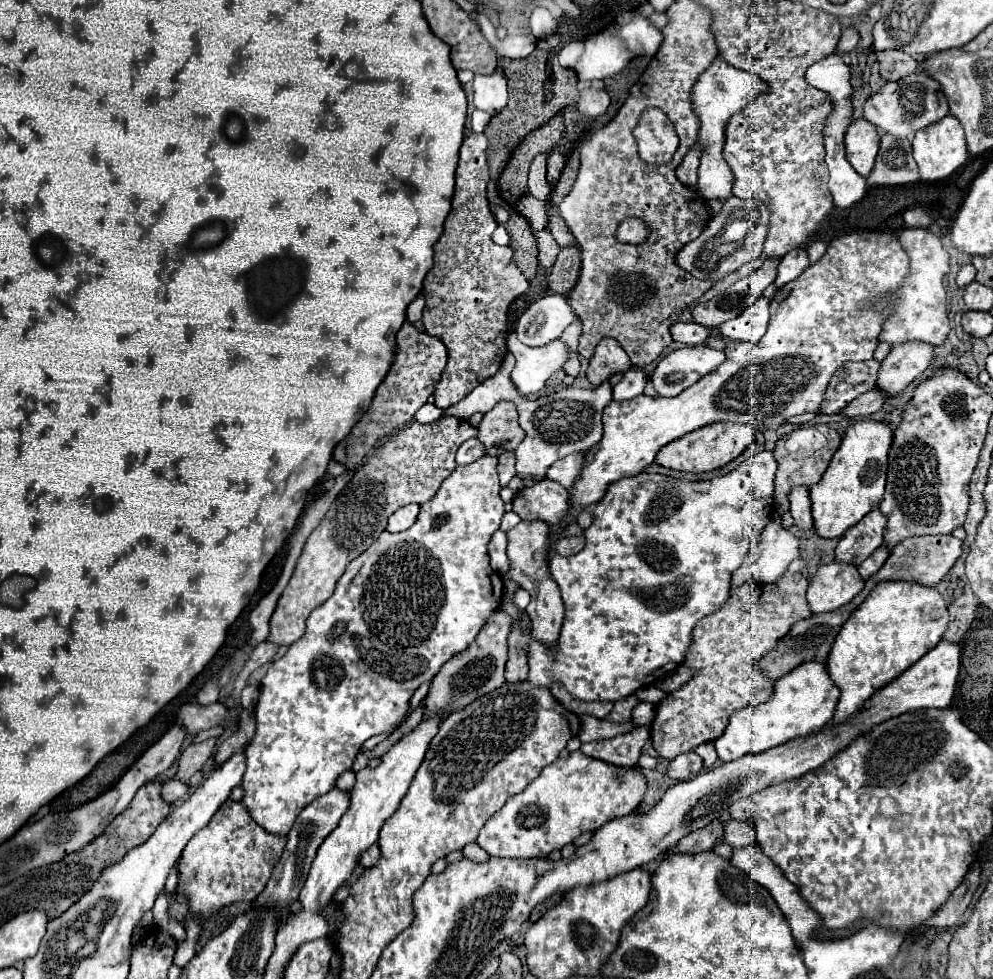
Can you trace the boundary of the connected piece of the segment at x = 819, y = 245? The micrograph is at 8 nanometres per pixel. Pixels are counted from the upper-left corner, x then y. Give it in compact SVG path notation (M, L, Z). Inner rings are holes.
M815 241L815 243L811 243L811 245L807 247L809 263L811 263L811 265L813 265L813 263L817 263L817 261L825 255L825 251L827 251L827 245L825 245L823 241Z

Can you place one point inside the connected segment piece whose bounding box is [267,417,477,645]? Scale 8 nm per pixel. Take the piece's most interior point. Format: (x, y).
(409, 468)

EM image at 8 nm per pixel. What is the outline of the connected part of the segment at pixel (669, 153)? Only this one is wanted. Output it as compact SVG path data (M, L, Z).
M661 109L645 111L633 135L639 145L639 155L647 163L667 163L667 159L672 159L679 145L673 124Z

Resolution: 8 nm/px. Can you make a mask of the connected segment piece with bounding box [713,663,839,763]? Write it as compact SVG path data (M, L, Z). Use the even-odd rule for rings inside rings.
M801 663L795 671L789 671L783 679L775 681L775 693L767 703L745 707L731 715L725 733L713 741L717 755L727 763L745 753L763 753L791 739L815 733L831 721L837 701L839 687L831 681L825 663Z

